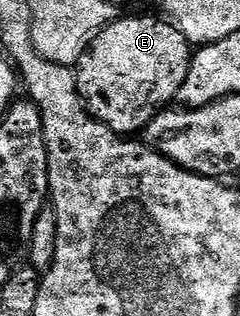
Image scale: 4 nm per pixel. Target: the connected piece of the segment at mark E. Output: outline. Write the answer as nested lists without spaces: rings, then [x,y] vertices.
[[[118,16],[116,21],[95,34],[75,66],[77,90],[83,99],[85,110],[116,133],[137,135],[145,130],[157,118],[158,113],[177,101],[177,92],[181,90],[183,79],[187,79],[189,74],[189,40],[174,25],[170,25],[168,20],[158,17]]]

